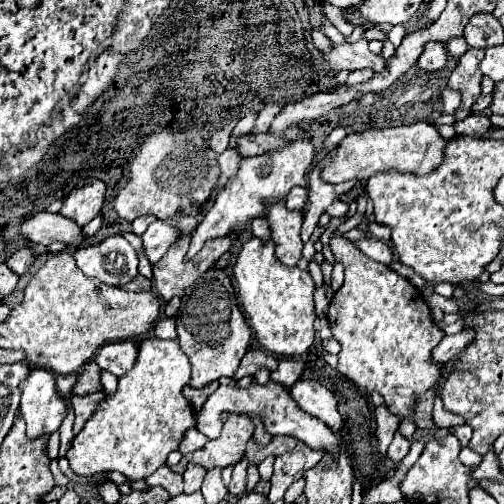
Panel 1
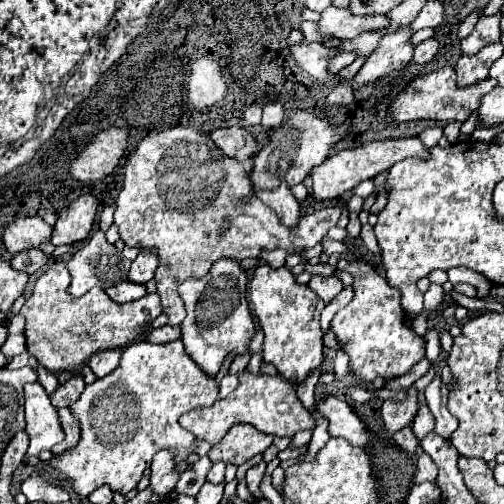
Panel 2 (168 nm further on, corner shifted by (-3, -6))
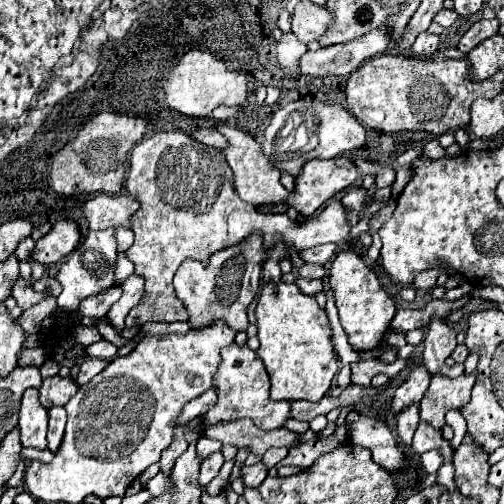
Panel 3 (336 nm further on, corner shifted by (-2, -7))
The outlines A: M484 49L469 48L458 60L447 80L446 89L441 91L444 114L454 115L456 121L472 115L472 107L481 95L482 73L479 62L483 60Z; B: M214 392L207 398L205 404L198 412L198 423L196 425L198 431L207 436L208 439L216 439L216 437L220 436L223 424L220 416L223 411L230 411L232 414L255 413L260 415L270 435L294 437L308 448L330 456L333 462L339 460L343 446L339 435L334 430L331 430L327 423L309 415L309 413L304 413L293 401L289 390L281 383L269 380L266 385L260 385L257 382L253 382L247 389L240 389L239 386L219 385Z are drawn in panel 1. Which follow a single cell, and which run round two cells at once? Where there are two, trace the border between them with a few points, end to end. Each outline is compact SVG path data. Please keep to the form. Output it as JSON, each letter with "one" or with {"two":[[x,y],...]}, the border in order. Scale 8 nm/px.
{"A":{"two":[[446,88],[455,90],[460,97],[454,114]]},"B":"one"}

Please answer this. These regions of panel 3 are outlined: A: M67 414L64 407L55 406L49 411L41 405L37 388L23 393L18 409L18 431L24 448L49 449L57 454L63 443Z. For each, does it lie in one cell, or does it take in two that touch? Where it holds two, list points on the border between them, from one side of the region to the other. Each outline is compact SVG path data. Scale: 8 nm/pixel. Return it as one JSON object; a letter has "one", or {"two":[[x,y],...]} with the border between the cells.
{"A":{"two":[[48,411],[47,429],[47,447]]}}

